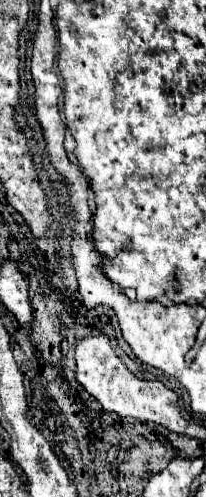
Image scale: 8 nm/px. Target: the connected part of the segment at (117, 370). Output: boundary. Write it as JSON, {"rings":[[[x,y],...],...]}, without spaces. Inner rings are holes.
{"rings":[[[95,334],[75,344],[75,362],[77,362],[77,382],[101,402],[103,410],[114,412],[121,417],[135,418],[141,422],[155,422],[165,426],[169,432],[187,434],[187,420],[181,416],[179,398],[173,390],[165,388],[159,380],[147,382],[135,378],[123,362],[115,356],[109,338],[105,334]]]}

